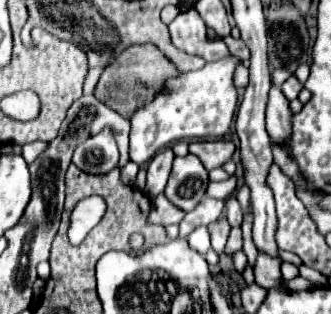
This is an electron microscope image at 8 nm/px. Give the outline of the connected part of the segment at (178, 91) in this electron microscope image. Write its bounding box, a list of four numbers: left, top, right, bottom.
[129,56,241,164]

